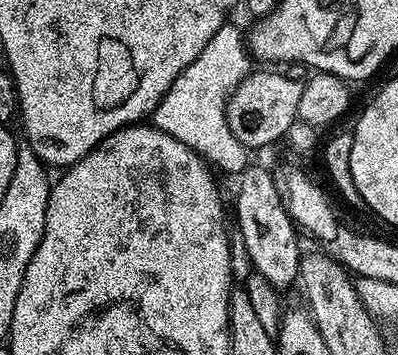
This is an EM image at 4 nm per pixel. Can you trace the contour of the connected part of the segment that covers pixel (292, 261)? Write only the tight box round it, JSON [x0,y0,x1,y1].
[236,167,303,289]

